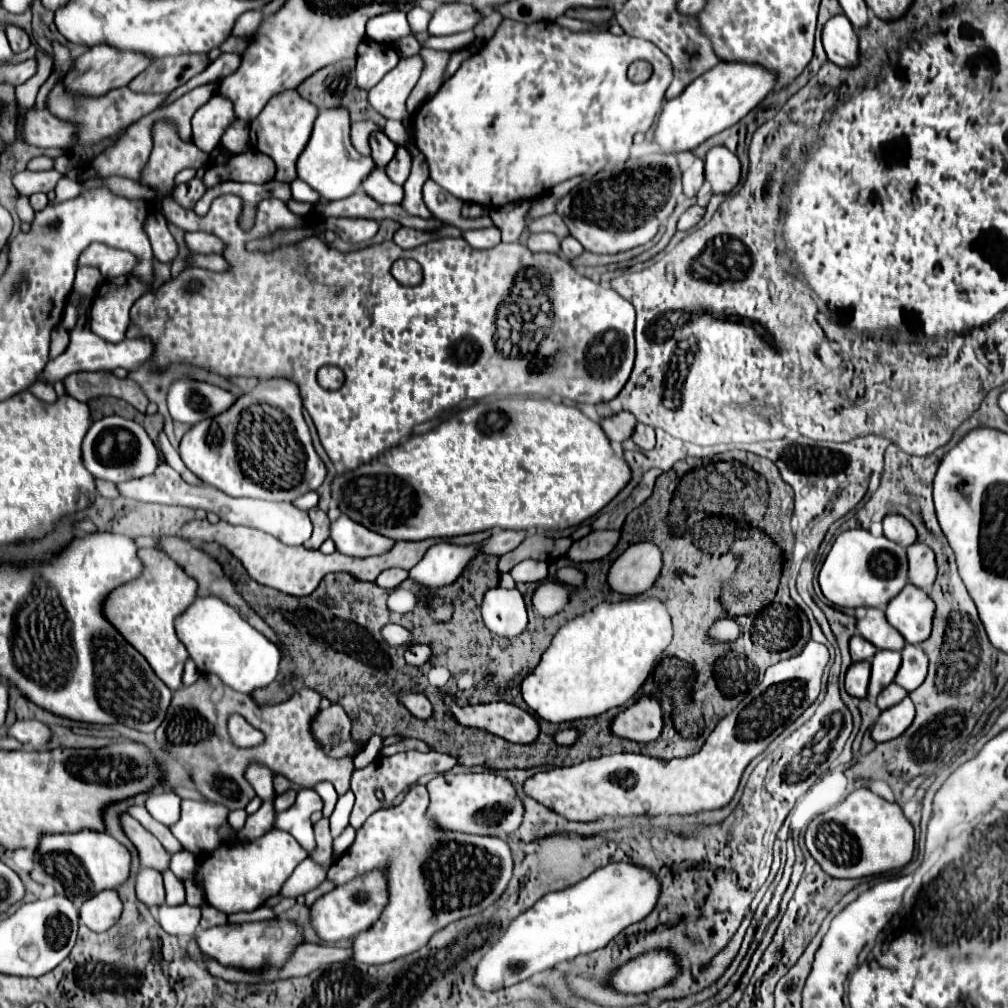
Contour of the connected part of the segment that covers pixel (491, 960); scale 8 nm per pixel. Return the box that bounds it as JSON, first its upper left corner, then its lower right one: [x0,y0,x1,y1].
[472,863,660,991]

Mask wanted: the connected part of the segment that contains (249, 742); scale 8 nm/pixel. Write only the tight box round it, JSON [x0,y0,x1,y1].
[228,713,264,747]

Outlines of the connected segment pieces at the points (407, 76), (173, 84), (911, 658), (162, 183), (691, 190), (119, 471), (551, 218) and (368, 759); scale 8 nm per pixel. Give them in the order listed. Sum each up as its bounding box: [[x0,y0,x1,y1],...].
[[368,55,424,121],[130,55,208,93],[894,645,928,693],[140,121,209,191],[682,157,704,197],[82,415,160,483],[528,213,568,239],[358,735,382,767]]

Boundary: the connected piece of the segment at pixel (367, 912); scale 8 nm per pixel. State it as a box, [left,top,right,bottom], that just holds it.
[310,871,388,943]

